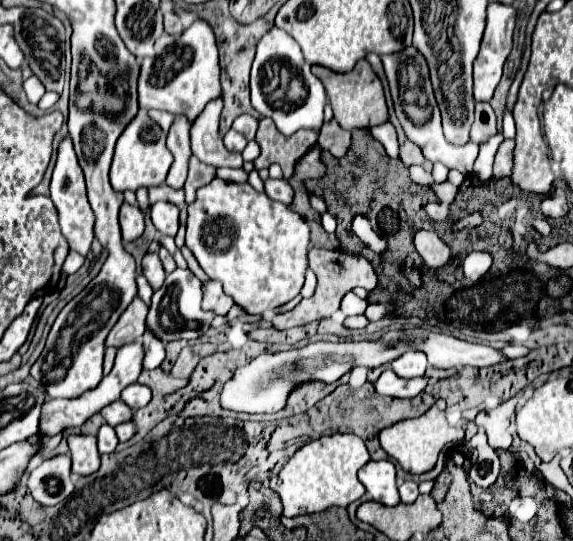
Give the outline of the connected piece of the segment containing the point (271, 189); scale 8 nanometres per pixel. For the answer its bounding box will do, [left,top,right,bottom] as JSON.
[265,178,295,206]

